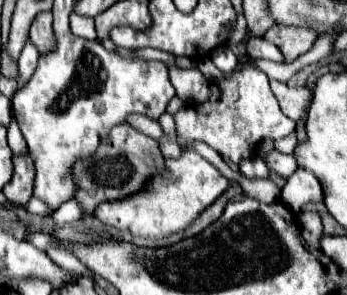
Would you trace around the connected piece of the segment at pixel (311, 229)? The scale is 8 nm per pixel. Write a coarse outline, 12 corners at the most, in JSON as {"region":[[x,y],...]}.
{"region":[[299,212],[301,236],[319,248],[323,224],[319,214]]}

